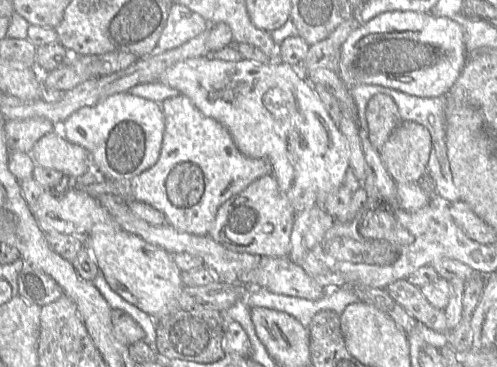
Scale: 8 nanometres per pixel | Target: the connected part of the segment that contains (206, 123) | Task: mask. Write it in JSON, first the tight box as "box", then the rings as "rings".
{"box":[128,93,273,235],"rings":[[[180,93],[160,104],[165,118],[160,157],[154,166],[128,182],[130,198],[146,202],[160,210],[167,223],[179,231],[209,235],[219,208],[255,180],[265,175],[273,175],[272,164],[267,158],[251,158],[244,155],[226,127],[204,115],[186,95]]]}

